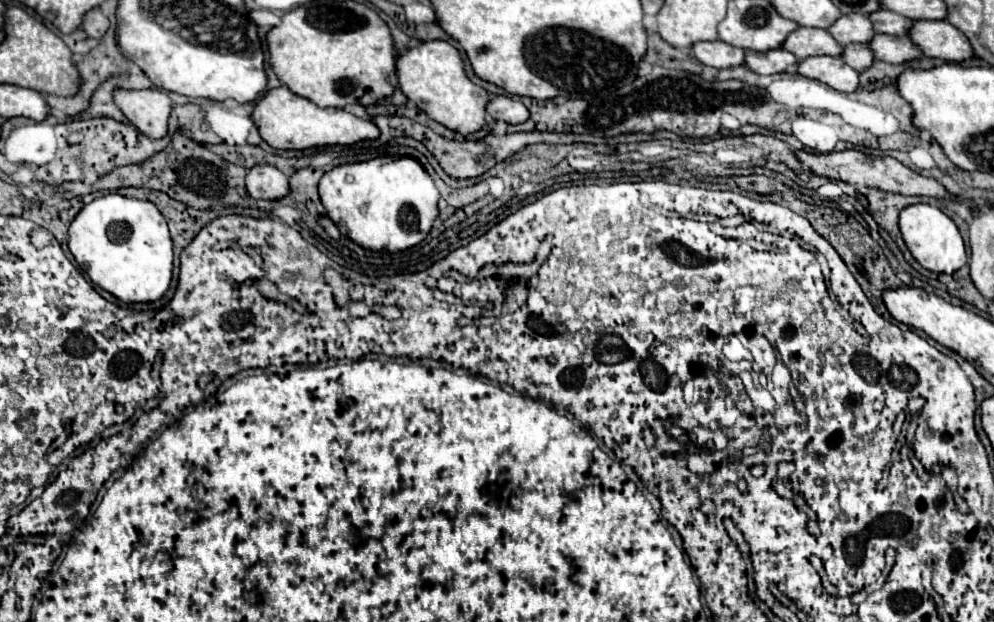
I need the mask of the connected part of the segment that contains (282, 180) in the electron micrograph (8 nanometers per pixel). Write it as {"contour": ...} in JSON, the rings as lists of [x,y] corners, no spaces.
{"contour":[[[252,166],[246,174],[246,188],[252,198],[280,200],[288,194],[288,178],[274,166]]]}

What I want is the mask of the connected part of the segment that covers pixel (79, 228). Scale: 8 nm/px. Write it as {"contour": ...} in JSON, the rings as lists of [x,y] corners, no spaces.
{"contour":[[[106,194],[76,214],[68,230],[68,248],[82,272],[122,302],[154,302],[172,280],[172,240],[160,210],[148,200]]]}

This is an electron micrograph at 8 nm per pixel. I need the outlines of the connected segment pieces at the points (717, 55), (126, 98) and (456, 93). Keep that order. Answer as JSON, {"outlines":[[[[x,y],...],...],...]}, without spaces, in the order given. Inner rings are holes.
{"outlines":[[[[722,40],[696,42],[692,44],[690,52],[698,62],[706,66],[714,66],[714,68],[730,68],[730,66],[738,66],[744,62],[744,50],[724,44]]],[[[116,88],[112,92],[116,106],[142,134],[150,138],[160,138],[166,134],[166,124],[170,116],[170,98],[160,88],[146,90],[126,90]]],[[[414,42],[404,54],[396,58],[396,78],[404,96],[446,128],[468,134],[480,130],[486,124],[484,116],[488,94],[484,88],[468,80],[460,52],[448,42]]]]}

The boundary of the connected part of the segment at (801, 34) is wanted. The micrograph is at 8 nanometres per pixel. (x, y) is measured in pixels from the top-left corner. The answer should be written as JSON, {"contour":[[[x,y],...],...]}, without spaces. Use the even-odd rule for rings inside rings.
{"contour":[[[804,26],[790,32],[782,48],[792,52],[798,58],[808,58],[808,56],[818,56],[818,54],[840,56],[842,52],[842,46],[826,30],[804,28]]]}

